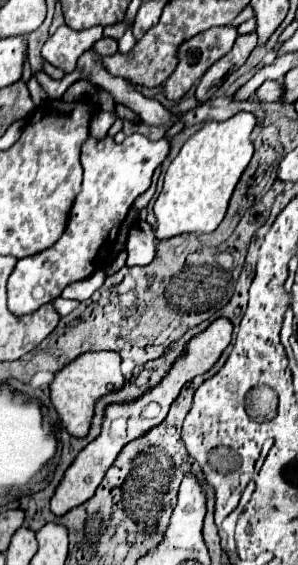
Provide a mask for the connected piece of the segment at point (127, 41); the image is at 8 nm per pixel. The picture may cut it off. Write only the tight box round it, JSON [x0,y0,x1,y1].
[118,24,136,54]

